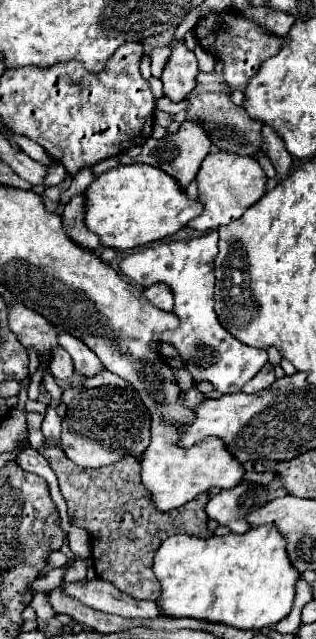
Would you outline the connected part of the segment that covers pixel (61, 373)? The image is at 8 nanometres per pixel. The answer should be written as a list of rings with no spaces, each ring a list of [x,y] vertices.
[[[56,348],[56,352],[52,354],[50,370],[52,370],[54,378],[58,378],[58,380],[70,380],[72,378],[74,364],[72,364],[72,358],[68,356],[68,352],[64,348]]]

